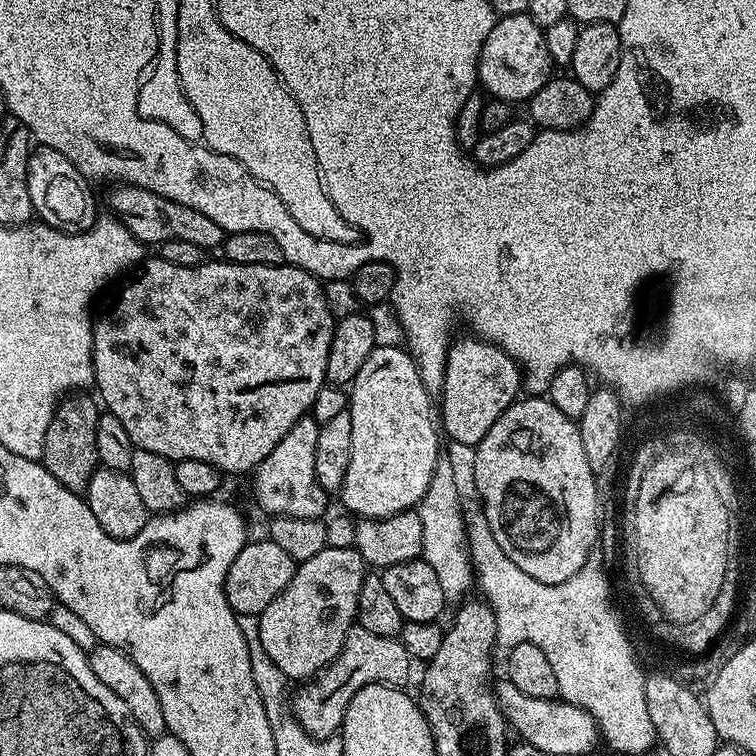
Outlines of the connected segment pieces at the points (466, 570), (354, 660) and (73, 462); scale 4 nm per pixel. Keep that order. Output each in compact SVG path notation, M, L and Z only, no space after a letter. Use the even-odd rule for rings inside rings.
M441 458L437 462L434 478L430 478L430 486L426 486L426 494L420 499L418 511L422 518L422 558L434 569L438 583L442 585L445 601L463 601L471 593L468 592L471 588L473 591L474 573L468 553L462 506L458 506L458 489L454 486L454 474L447 458Z
M353 626L348 632L344 649L328 667L323 668L317 676L301 683L291 697L292 713L296 720L315 740L326 740L339 733L344 726L346 706L350 698L362 690L362 686L373 682L378 684L403 685L408 676L410 657L408 651L400 645L399 639L382 634L370 634L370 630Z
M69 394L63 397L56 405L56 413L50 418L50 426L46 426L44 439L44 468L50 470L50 474L54 474L54 478L66 486L66 490L81 494L87 493L90 478L98 467L96 431L102 412L97 401L93 400L88 394Z

